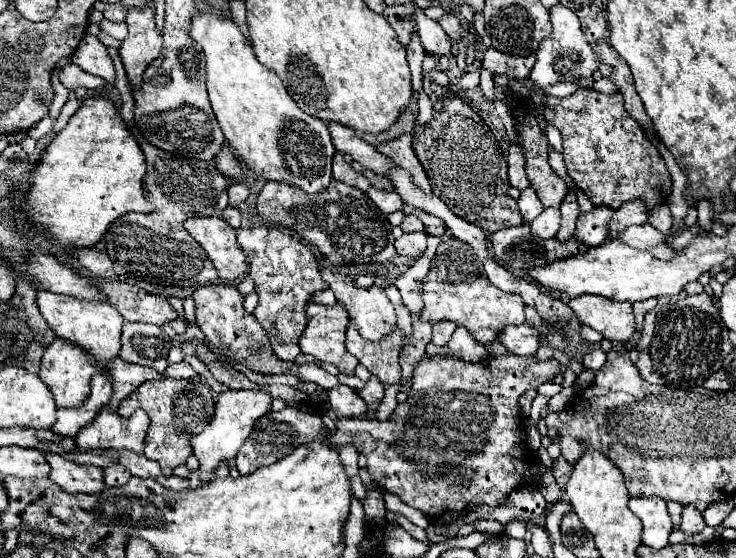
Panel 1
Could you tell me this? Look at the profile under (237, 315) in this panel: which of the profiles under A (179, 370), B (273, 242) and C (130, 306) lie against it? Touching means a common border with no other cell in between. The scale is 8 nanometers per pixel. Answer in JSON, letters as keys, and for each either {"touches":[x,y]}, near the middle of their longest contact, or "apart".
{"A":"apart","B":{"touches":[269,343]},"C":"apart"}

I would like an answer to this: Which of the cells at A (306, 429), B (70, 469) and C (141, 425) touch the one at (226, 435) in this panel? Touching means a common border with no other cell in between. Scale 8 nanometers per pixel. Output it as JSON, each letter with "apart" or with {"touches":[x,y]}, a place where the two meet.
{"A":{"touches":[250,432]},"B":"apart","C":"apart"}

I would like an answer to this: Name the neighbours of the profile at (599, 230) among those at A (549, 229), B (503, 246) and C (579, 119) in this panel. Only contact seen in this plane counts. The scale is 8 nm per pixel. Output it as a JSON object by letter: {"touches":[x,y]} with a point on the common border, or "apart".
{"A":"apart","B":{"touches":[580,241]},"C":{"touches":[605,206]}}

